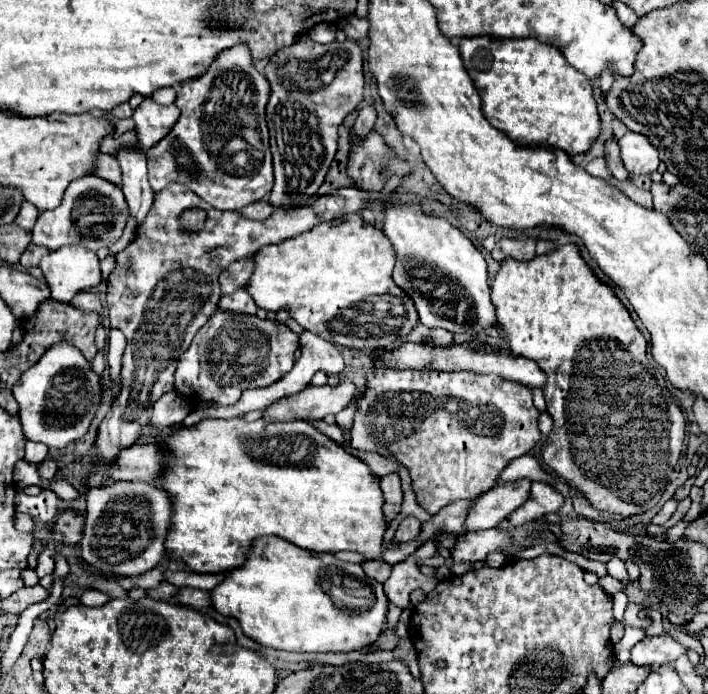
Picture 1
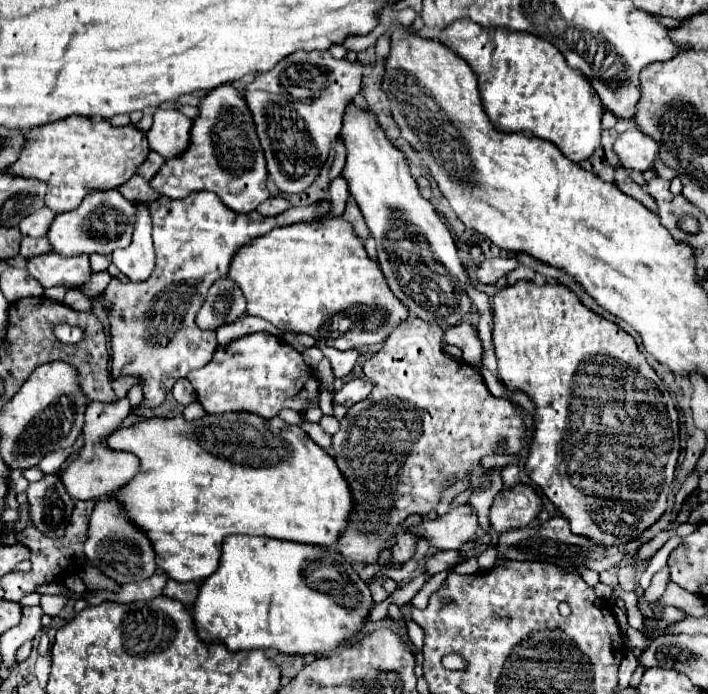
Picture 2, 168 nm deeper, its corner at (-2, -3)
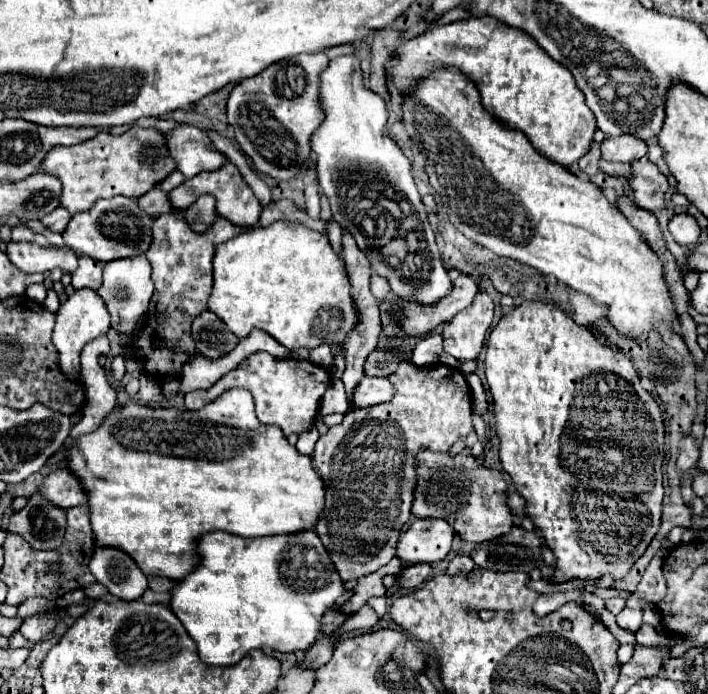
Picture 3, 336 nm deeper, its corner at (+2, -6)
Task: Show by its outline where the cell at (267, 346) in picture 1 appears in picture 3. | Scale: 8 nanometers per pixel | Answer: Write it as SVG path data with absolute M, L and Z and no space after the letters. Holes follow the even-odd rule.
M257 352L245 358L245 362L241 362L241 366L231 370L231 374L221 376L211 388L185 394L185 406L187 410L201 410L209 402L213 402L213 398L219 398L225 390L247 388L253 394L257 418L263 424L279 426L289 436L293 432L301 434L311 428L315 414L319 410L319 400L327 390L327 384L329 384L329 374L317 364L297 358L273 358L271 354Z

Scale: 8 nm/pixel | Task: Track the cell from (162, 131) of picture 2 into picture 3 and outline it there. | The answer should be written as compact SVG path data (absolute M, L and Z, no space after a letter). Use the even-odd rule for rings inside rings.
M181 124L177 130L165 134L169 154L177 170L185 178L193 178L203 170L215 170L221 166L223 156L217 152L203 130L191 124Z

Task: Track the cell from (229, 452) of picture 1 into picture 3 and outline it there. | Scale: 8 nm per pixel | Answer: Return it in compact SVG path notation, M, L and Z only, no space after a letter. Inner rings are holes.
M245 388L229 390L201 410L181 410L179 412L179 408L175 408L175 406L161 408L161 406L139 404L137 400L127 400L127 404L123 408L113 410L103 420L99 430L77 438L75 444L71 442L67 460L69 460L69 468L79 476L83 488L87 490L89 508L91 508L91 526L93 526L97 546L121 548L129 556L135 558L135 562L139 564L139 568L145 574L167 576L171 580L181 580L199 566L201 556L197 554L197 546L199 546L199 538L207 532L223 530L229 534L239 534L243 538L297 534L301 530L311 530L317 524L317 518L321 518L321 508L325 506L325 484L321 482L321 476L313 468L313 458L297 452L297 448L287 442L287 436L281 434L281 430L277 426L265 426L265 424L257 422L257 416L253 410L253 398Z

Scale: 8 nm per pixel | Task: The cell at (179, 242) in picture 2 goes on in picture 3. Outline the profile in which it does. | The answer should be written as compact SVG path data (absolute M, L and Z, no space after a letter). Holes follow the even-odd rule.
M175 208L169 214L161 214L153 220L153 242L149 246L149 262L153 266L153 284L155 284L155 292L153 298L149 302L149 310L147 310L147 322L143 326L141 332L137 332L137 336L133 338L133 344L151 344L151 352L143 358L145 370L149 376L159 378L159 382L179 382L179 374L181 374L181 366L185 366L185 362L189 362L191 358L199 356L197 348L193 346L193 338L191 338L191 322L195 318L195 314L203 312L207 308L207 300L211 294L211 286L213 286L213 254L215 254L215 240L219 242L227 242L229 238L243 234L251 228L241 228L241 226L233 226L229 220L221 218L217 214L217 222L213 222L213 226L209 226L209 230L205 230L205 234L197 234L193 230L193 226L189 226L189 222L185 222L185 214L183 210Z

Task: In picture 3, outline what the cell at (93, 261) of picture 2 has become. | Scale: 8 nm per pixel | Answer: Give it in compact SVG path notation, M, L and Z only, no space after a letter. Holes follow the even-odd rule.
M89 256L79 258L79 268L73 272L73 288L101 288L101 278L103 278L103 264L97 260L91 260Z

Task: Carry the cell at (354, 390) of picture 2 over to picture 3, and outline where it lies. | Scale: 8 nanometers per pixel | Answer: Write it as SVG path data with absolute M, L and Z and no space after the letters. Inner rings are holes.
M365 376L357 390L353 392L353 408L365 408L379 402L389 402L393 398L393 386L387 378L369 378Z

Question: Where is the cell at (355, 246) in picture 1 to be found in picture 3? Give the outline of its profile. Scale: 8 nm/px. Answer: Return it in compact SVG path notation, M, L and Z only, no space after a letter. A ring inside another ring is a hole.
M275 222L271 226L255 226L255 230L249 230L249 232L243 232L231 240L227 240L225 244L217 246L215 250L215 258L213 258L213 292L209 296L209 310L215 312L227 326L231 332L235 332L239 338L245 338L253 328L261 328L265 330L267 334L271 334L279 344L283 344L285 348L293 350L293 348L317 348L321 344L329 344L329 346L339 346L343 344L343 340L349 336L351 330L355 330L361 314L357 310L357 304L353 302L353 296L351 296L351 282L349 282L349 276L345 272L345 262L343 258L331 248L329 244L329 238L327 234L321 234L321 232L315 232L311 228L305 228L301 224L295 224L295 222Z

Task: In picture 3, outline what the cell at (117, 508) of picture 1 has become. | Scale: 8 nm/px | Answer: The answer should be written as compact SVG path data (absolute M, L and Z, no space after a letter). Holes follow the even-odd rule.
M97 546L89 568L97 582L121 600L137 600L147 588L147 576L123 550Z

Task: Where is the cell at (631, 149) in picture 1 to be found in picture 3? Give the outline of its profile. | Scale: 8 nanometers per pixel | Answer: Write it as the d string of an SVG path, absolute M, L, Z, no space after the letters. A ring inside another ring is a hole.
M629 134L617 138L605 138L601 142L603 158L609 162L629 162L633 164L637 158L647 154L647 144Z

